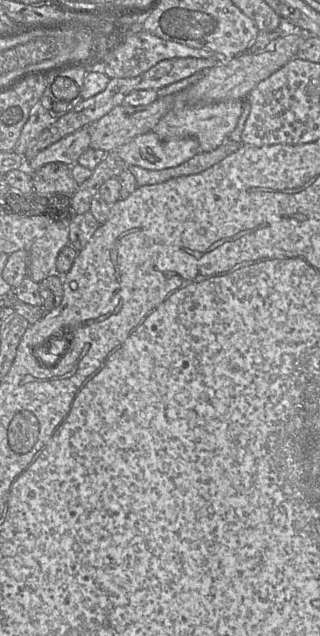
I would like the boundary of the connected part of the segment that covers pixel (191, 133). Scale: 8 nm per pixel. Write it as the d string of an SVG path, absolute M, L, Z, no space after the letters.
M229 100L200 107L174 109L159 120L152 132L164 140L195 138L201 152L211 152L222 145L235 129L242 110L243 100Z

